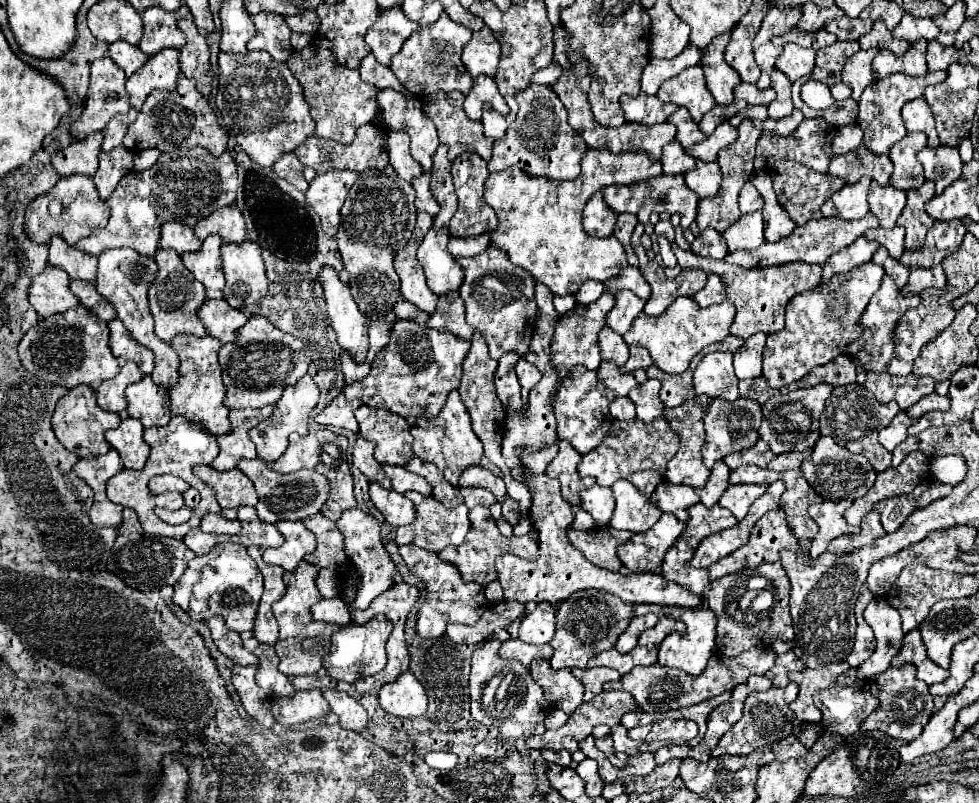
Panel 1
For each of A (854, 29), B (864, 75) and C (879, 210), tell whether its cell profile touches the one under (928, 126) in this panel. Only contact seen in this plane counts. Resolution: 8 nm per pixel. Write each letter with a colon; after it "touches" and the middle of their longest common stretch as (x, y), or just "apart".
A: apart
B: apart
C: apart

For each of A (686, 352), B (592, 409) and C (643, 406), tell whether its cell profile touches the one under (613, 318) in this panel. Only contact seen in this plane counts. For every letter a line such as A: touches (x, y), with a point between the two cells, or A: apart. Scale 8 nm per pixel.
A: touches (632, 322)
B: apart
C: apart

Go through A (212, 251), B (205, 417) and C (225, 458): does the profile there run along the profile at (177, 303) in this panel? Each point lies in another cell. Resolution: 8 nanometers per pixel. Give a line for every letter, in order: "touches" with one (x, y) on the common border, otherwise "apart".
A: touches (192, 276)
B: touches (187, 334)
C: apart

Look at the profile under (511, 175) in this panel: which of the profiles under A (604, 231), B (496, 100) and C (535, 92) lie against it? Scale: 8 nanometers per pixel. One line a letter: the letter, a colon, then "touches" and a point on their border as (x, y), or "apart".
A: touches (582, 222)
B: apart
C: touches (544, 176)

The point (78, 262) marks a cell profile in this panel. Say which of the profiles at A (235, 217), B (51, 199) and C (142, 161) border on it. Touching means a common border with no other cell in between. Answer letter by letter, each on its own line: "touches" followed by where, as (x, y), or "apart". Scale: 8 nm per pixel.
A: apart
B: touches (63, 238)
C: apart

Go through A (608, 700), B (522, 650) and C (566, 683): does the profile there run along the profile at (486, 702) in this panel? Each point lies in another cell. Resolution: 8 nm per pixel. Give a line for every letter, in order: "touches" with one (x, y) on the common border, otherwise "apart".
A: touches (536, 734)
B: touches (510, 658)
C: touches (540, 687)

